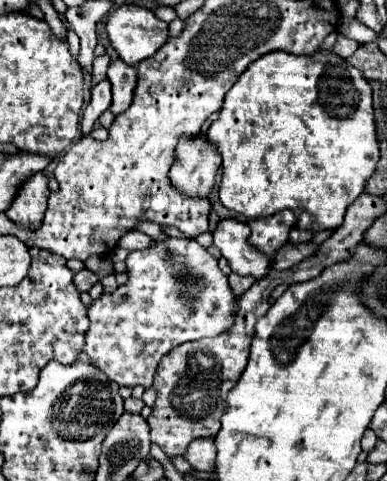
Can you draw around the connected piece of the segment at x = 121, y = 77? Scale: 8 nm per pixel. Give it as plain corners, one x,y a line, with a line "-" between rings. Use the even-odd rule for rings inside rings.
120,57
114,59
108,67
108,81
112,83
112,105
110,111
114,115
122,113
132,103
132,93
136,87
136,69
126,65

